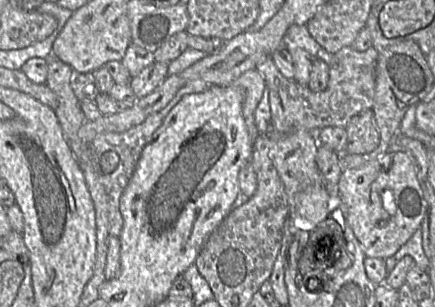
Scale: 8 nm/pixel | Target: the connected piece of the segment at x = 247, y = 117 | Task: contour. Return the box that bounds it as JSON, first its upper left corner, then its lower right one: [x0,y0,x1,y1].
[226,68,267,141]

